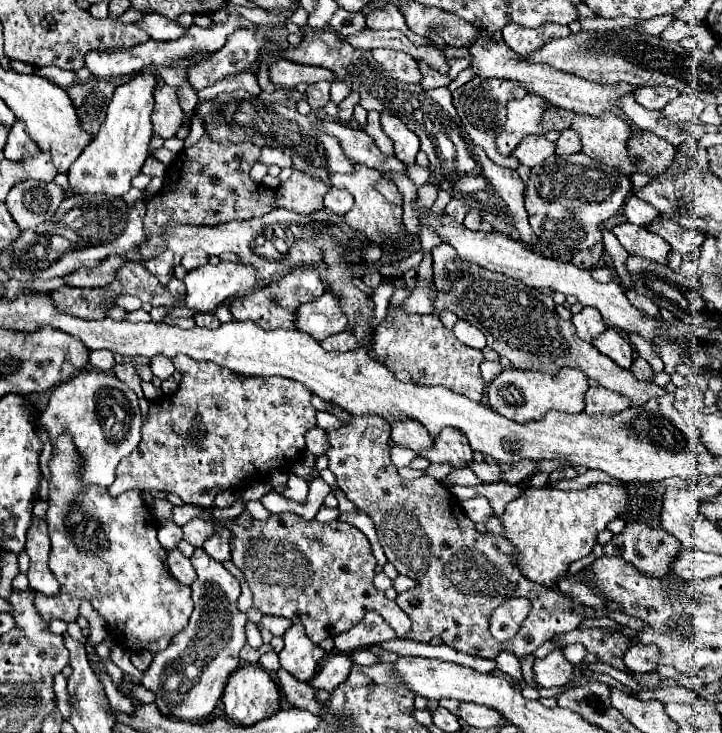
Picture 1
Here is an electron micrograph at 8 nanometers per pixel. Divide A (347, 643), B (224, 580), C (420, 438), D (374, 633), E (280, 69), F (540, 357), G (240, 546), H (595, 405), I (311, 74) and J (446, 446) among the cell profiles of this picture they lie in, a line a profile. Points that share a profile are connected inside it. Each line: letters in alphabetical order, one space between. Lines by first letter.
A D
B
C
E I
F
G
H
J

